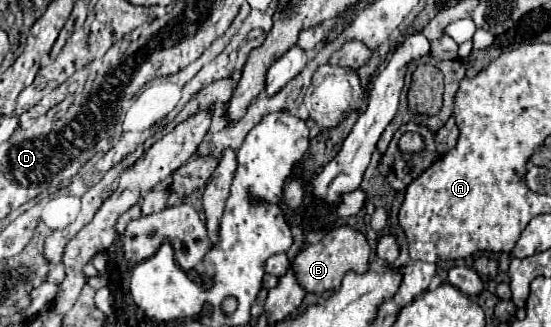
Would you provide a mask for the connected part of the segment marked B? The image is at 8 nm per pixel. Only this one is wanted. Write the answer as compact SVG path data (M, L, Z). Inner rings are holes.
M338 227L334 231L330 231L320 243L316 245L308 245L304 251L300 251L300 255L292 261L292 269L298 277L298 283L302 285L302 289L306 289L306 293L324 293L324 291L336 291L338 285L342 283L342 277L348 271L354 271L358 275L366 273L369 269L370 245L366 241L366 237L350 227Z

